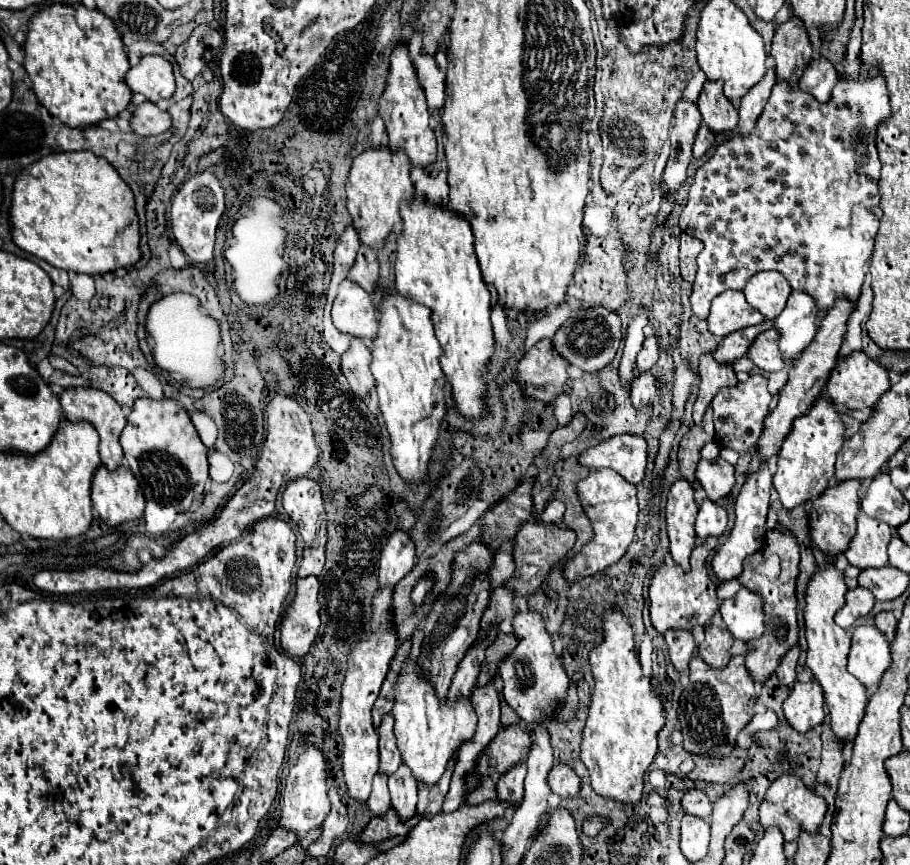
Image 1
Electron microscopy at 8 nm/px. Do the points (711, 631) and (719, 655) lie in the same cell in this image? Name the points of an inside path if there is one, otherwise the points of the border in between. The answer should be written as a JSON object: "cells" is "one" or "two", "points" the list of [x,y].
{"cells":"one","points":[[719,642]]}

